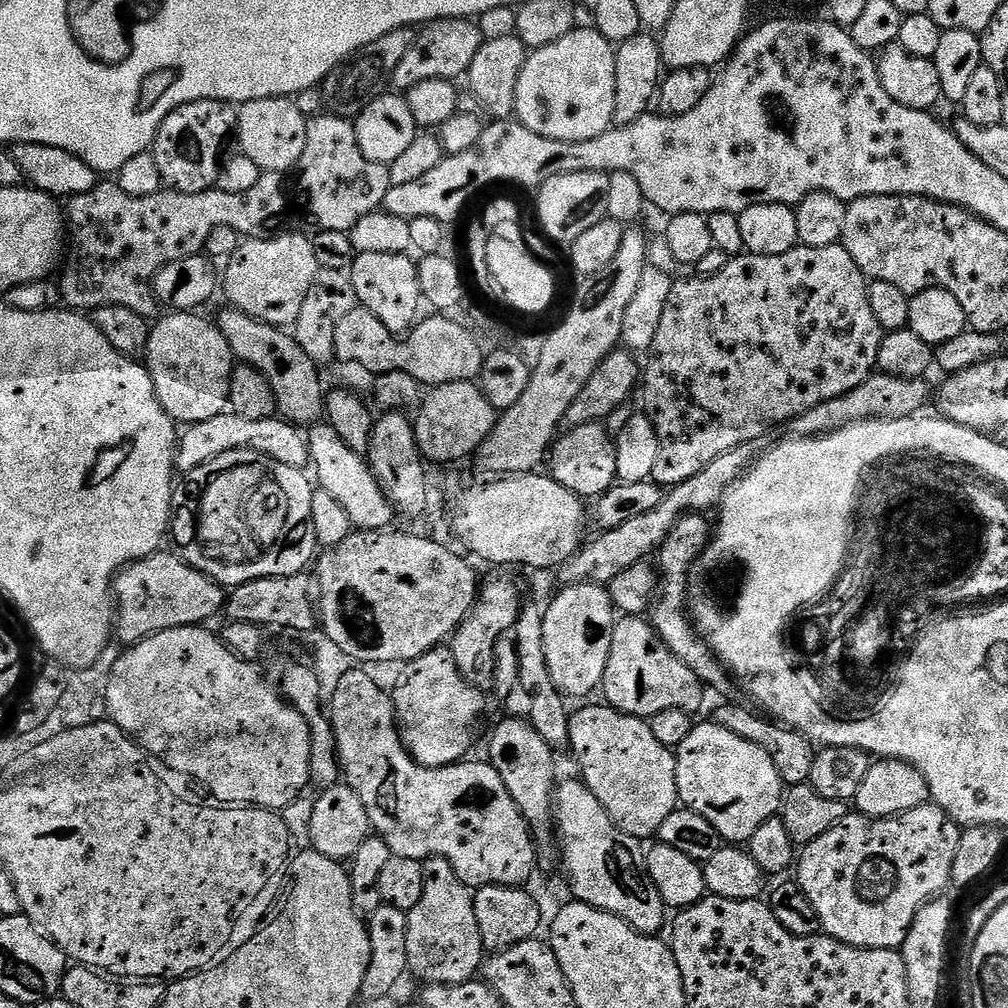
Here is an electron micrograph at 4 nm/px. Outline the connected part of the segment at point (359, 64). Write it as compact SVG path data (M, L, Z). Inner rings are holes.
M415 27L395 28L390 30L390 34L378 38L378 42L370 42L370 46L359 48L353 56L343 60L327 76L322 85L324 108L334 116L345 118L360 116L362 110L366 110L366 106L374 102L374 98L385 95L389 91L394 70L398 70L398 62L402 62L406 50L414 46L417 35Z

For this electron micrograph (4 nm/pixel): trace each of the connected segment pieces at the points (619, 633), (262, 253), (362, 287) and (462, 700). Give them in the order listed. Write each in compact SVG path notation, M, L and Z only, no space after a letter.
M625 615L617 619L602 685L603 699L611 707L641 718L675 708L696 714L704 704L704 688L706 692L702 677L670 654L668 647L658 638L656 629L643 615Z
M277 234L275 236L267 237L263 240L254 240L251 238L245 239L244 244L232 257L228 260L228 269L223 269L222 272L222 296L228 299L227 303L235 308L238 312L245 312L250 318L261 320L263 324L274 324L277 326L292 326L295 325L298 318L298 310L302 310L302 301L305 300L307 292L310 290L310 282L314 282L316 273L320 271L318 262L315 261L314 246L308 236L284 236L288 234Z
M359 254L352 261L350 275L359 307L374 314L379 322L399 338L412 331L421 315L422 297L417 261L411 255Z
M439 646L432 649L429 655L411 660L399 679L397 688L390 695L392 705L396 708L396 722L400 730L404 747L412 753L418 763L427 768L445 768L451 764L461 763L472 748L472 738L476 727L484 714L484 696L475 684L468 684L462 678L458 666L452 657L451 647Z

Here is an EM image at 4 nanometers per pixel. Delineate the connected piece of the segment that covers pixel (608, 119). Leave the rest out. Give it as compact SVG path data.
M577 26L558 42L535 49L518 74L515 119L546 138L566 142L598 138L614 124L615 61L616 48L592 26Z

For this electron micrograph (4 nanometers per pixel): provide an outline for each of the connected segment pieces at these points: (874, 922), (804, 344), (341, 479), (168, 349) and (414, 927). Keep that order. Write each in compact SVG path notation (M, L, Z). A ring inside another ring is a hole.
M935 802L885 820L849 814L842 818L842 822L838 822L838 826L826 830L822 838L814 838L814 842L803 845L798 856L795 879L806 898L810 898L810 906L818 910L821 929L827 935L859 948L900 950L904 947L904 939L918 910L922 910L922 906L933 898L939 897L944 887L949 887L961 835L961 825L951 820L946 810L939 808Z
M839 243L834 246L821 248L805 248L797 246L786 254L777 256L753 256L741 254L731 257L728 265L718 274L679 280L673 283L670 296L666 301L666 308L662 313L662 322L658 332L654 335L651 351L647 353L648 368L642 372L642 392L644 388L643 411L650 417L658 434L658 458L654 461L652 480L661 486L671 486L678 482L686 482L686 478L694 478L702 466L710 466L718 454L726 454L743 444L752 444L767 434L768 428L775 424L787 425L801 416L806 410L826 402L830 398L838 398L856 386L862 386L868 376L877 371L878 350L882 346L886 335L880 327L878 318L874 318L874 310L870 310L868 297L869 281L862 270L858 270L858 262L850 258L850 254Z
M317 423L308 432L308 449L312 455L311 467L313 469L316 467L315 479L319 487L327 490L345 508L346 514L350 514L353 529L378 531L387 529L391 525L388 523L392 518L394 519L393 506L388 501L380 483L376 481L372 467L368 465L363 455L355 453L338 436L329 423Z
M173 312L161 315L151 325L146 349L146 367L152 375L160 405L177 425L206 422L228 407L228 391L234 357L219 327L203 320L196 312Z
M432 857L423 861L424 889L422 898L418 898L418 906L414 906L408 914L406 922L406 958L408 971L414 977L430 984L467 984L472 976L481 971L486 960L486 949L482 942L482 930L478 930L478 918L474 914L474 892L467 888L454 874L454 866L446 862L446 858Z

